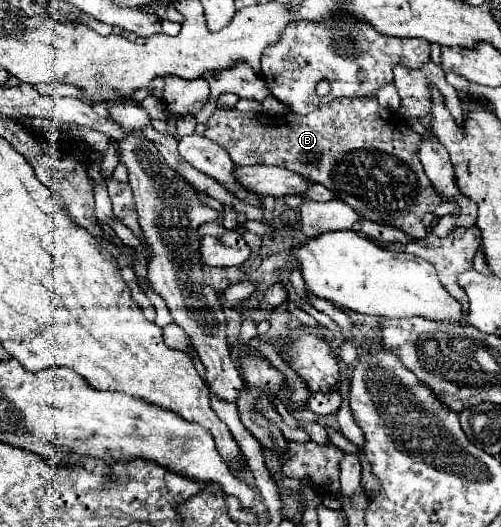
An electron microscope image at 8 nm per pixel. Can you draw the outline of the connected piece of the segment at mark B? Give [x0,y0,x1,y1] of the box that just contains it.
[205,98,447,240]

